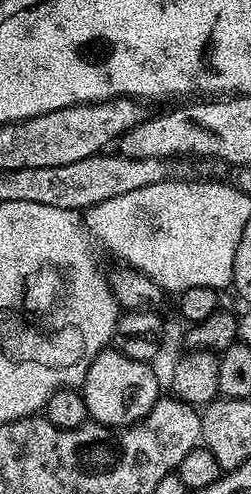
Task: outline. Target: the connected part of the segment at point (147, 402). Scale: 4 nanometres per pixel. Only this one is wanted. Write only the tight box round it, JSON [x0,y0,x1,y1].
[79,349,163,429]

